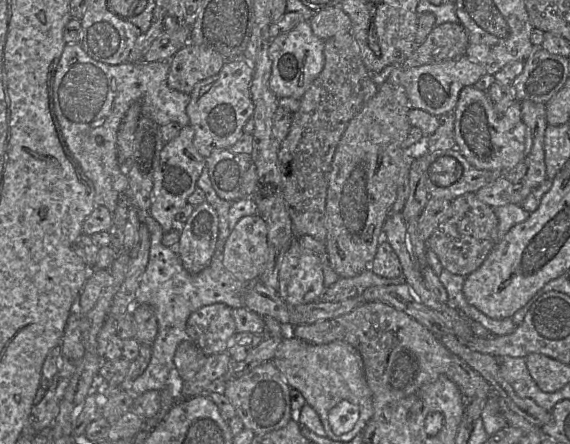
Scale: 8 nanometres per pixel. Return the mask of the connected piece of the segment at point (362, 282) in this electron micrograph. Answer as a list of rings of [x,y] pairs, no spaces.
[[[369,268],[362,271],[359,275],[343,278],[340,277],[333,285],[327,287],[319,301],[334,302],[334,296],[346,288],[356,287],[359,294],[366,288],[372,286],[387,286],[406,283],[403,274],[397,278],[385,278],[376,275]]]

